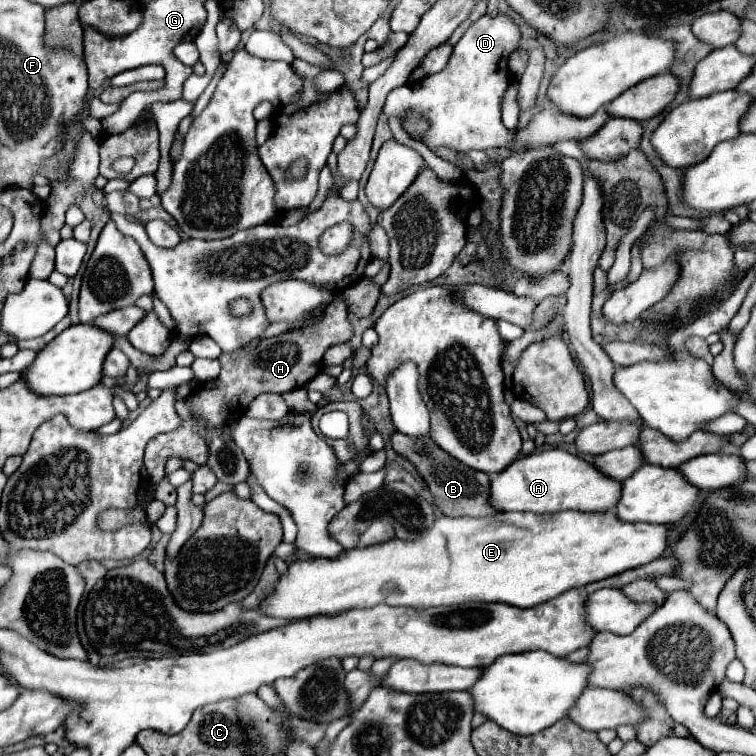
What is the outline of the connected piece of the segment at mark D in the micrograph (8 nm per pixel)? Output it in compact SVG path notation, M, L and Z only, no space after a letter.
M505 13L495 17L483 15L469 25L463 37L453 47L453 55L447 67L435 75L429 75L417 83L409 83L393 89L387 95L383 113L407 113L409 109L421 111L431 123L425 143L445 145L459 153L471 149L509 149L515 145L515 135L501 121L503 97L509 89L509 57L521 49L521 29Z

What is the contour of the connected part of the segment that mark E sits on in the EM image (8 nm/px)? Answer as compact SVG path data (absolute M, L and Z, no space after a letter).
M565 511L565 513L557 513L557 517L533 517L533 513L495 513L495 515L487 515L483 519L473 519L473 517L439 517L429 529L425 529L421 535L417 535L415 539L389 539L377 545L369 545L369 547L355 547L349 551L343 551L341 555L327 559L327 557L315 557L315 559L297 559L287 563L287 571L279 573L279 579L275 581L273 591L261 599L259 603L259 611L267 617L279 617L279 619L309 619L315 615L335 615L341 611L349 611L349 609L369 609L375 605L389 605L389 607L413 607L417 611L421 609L429 609L429 607L439 607L439 605L461 605L461 603L507 603L513 607L535 607L543 601L549 601L569 589L581 589L593 581L601 581L607 577L613 577L621 571L645 565L653 559L657 559L663 551L665 551L665 525L651 525L651 523L625 523L621 519L617 519L615 513L573 513L573 511Z

